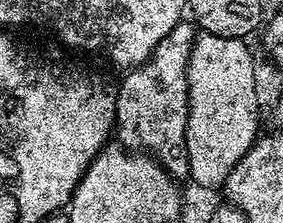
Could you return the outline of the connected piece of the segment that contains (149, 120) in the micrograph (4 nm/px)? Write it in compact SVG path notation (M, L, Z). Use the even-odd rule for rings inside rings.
M181 19L179 24L158 42L151 58L138 68L133 68L121 82L116 93L115 139L120 147L130 152L151 156L168 171L177 182L187 181L188 175L188 59L192 53L192 44L198 35L198 28L191 19Z

